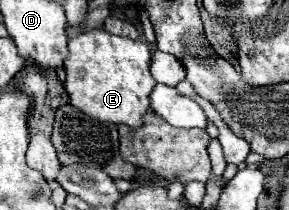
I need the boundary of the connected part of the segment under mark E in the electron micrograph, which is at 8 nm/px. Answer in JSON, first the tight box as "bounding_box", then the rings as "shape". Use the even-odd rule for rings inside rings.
{"bounding_box":[64,28,156,128],"shape":[[[94,28],[94,30],[86,30],[84,34],[72,36],[68,40],[68,50],[70,50],[70,54],[64,62],[64,68],[66,68],[66,84],[64,86],[70,96],[70,104],[100,122],[126,124],[130,128],[140,126],[144,112],[148,112],[148,108],[150,108],[152,88],[156,86],[156,80],[150,74],[152,52],[150,52],[148,44],[144,40],[130,40],[130,38],[114,36],[102,28]]]}

